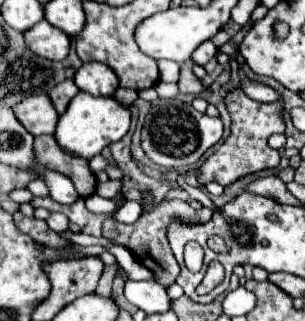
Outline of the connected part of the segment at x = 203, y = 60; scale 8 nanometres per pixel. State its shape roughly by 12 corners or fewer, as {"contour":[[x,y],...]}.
{"contour":[[211,41],[193,51],[191,59],[197,65],[207,65],[215,57],[217,47]]}

